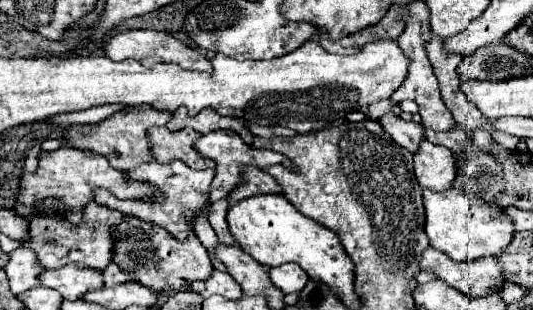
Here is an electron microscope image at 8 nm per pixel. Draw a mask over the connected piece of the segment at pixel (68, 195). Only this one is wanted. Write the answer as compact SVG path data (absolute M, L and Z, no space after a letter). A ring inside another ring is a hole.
M61 147L53 153L41 153L39 157L39 169L37 173L23 173L21 175L21 187L17 189L17 209L27 209L27 215L29 211L33 209L33 205L37 201L43 201L43 199L49 199L49 197L55 197L61 201L59 209L65 211L67 217L79 217L81 221L81 209L87 207L89 203L95 201L95 189L107 189L109 193L113 193L117 199L157 199L157 187L149 187L149 183L137 183L137 181L131 181L131 179L125 179L125 173L123 171L117 171L109 165L107 157L99 155L99 153L91 153L91 151L77 151L77 149L69 149L69 147Z

